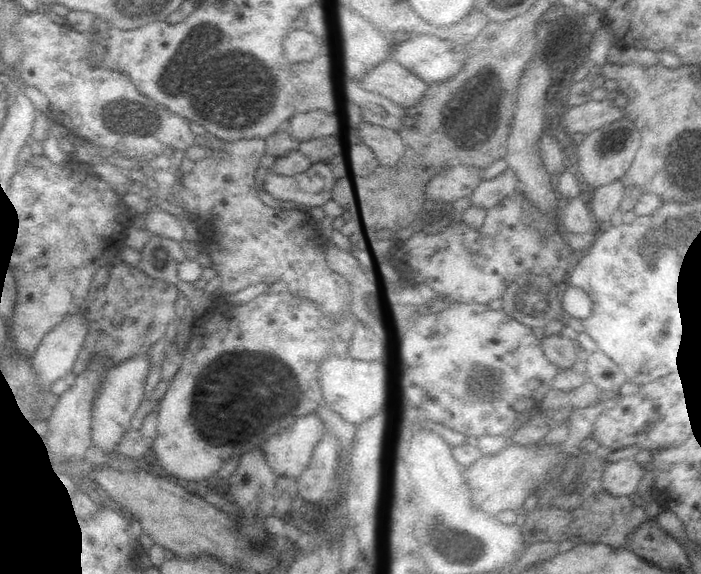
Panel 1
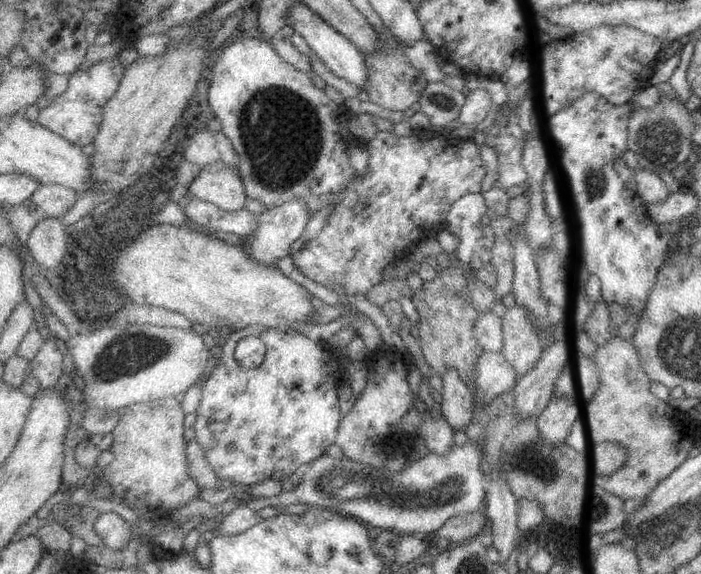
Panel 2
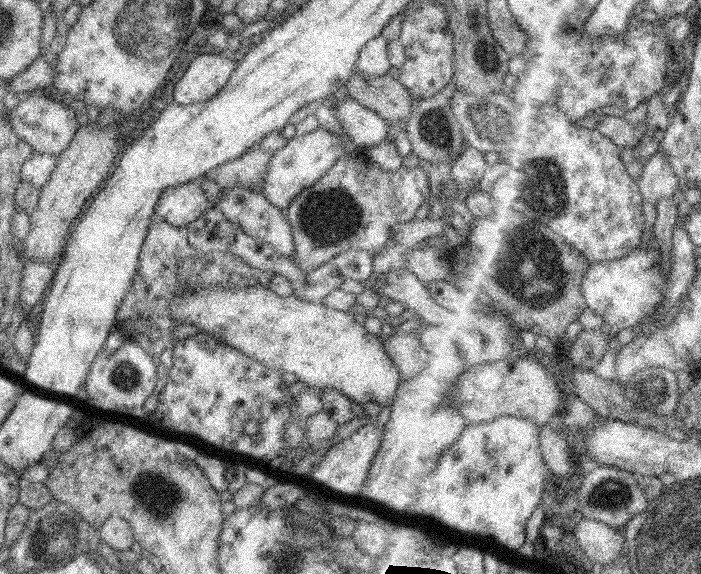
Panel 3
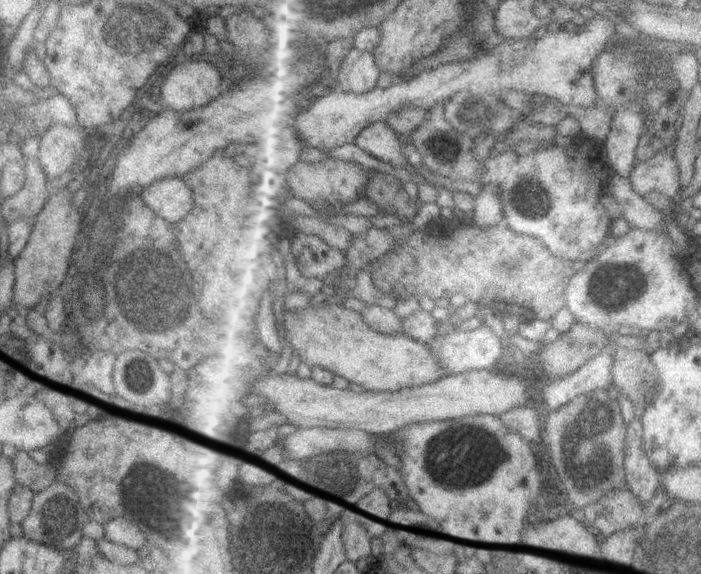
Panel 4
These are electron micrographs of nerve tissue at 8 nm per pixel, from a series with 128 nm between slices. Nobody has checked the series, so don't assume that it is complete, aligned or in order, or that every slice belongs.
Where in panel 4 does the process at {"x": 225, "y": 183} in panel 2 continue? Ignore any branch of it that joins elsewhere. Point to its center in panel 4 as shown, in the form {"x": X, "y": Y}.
{"x": 174, "y": 198}

